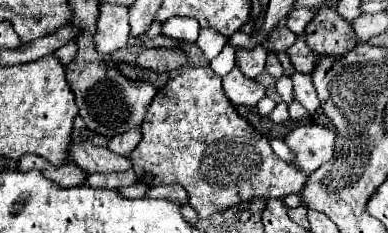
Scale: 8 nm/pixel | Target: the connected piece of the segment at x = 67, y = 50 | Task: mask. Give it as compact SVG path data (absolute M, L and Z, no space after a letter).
M71 41L71 43L63 45L61 49L57 49L53 55L55 55L55 57L59 57L59 59L61 59L61 63L69 63L69 61L73 61L75 53L77 53L77 45Z

